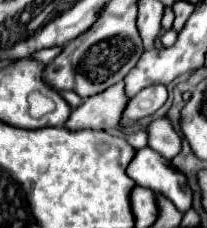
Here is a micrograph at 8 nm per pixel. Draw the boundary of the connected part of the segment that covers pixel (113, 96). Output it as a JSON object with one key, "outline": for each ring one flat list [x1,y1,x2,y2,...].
{"outline":[[123,82,113,84,105,92,87,98,79,108,75,108,65,122,67,130,111,130,121,120,121,112,127,104]]}

